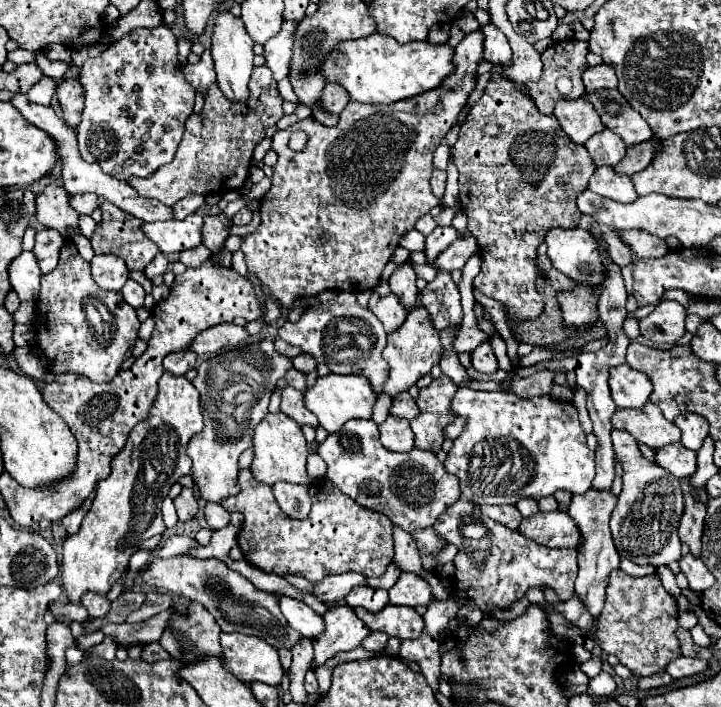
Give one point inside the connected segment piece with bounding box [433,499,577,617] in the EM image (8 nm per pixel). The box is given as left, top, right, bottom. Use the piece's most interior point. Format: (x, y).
(495, 566)

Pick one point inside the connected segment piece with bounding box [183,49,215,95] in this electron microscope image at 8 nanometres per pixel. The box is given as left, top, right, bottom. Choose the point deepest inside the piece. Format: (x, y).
(201, 75)

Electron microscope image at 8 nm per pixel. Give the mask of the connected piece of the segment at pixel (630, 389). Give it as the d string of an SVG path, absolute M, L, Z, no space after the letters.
M627 363L611 369L609 373L609 389L617 407L639 409L649 401L651 381L645 373L631 369Z

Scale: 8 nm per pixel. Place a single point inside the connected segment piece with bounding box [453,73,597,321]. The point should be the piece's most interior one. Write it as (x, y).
(519, 175)

